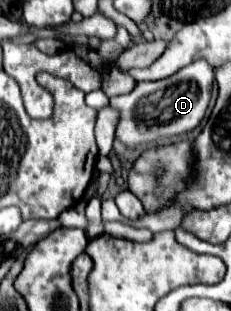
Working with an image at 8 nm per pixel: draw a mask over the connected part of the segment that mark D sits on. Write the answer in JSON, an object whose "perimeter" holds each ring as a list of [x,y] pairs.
{"perimeter":[[[198,59],[168,79],[152,81],[152,83],[138,83],[132,93],[120,95],[110,99],[110,105],[116,107],[120,115],[120,123],[116,127],[116,137],[128,145],[148,145],[158,143],[166,137],[186,135],[198,127],[204,119],[214,83],[214,69],[206,59]]]}

